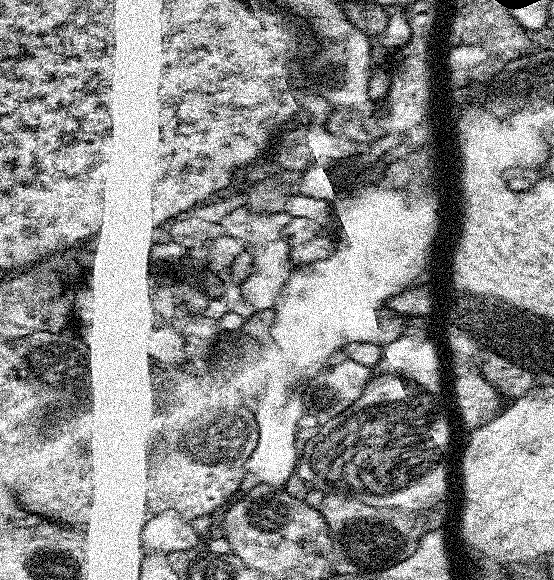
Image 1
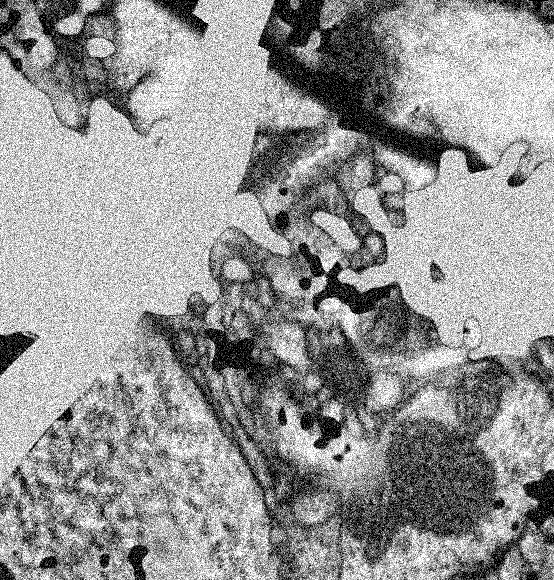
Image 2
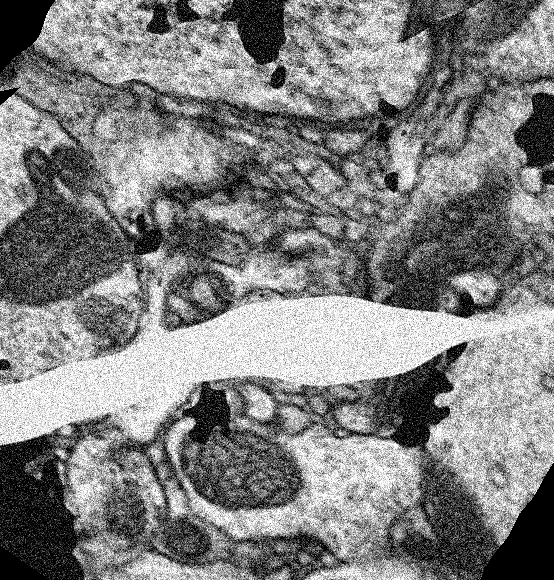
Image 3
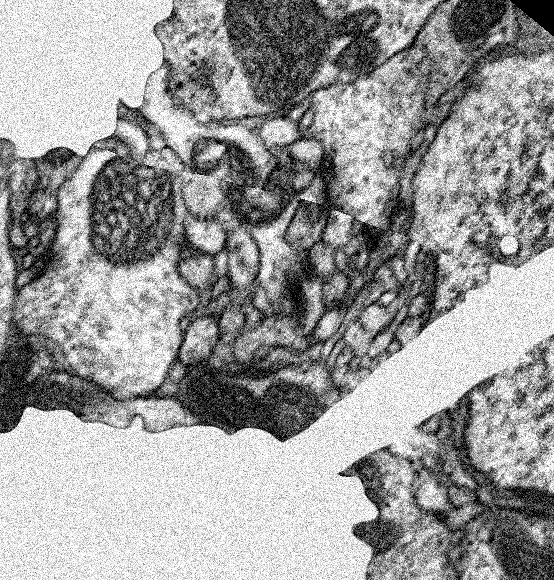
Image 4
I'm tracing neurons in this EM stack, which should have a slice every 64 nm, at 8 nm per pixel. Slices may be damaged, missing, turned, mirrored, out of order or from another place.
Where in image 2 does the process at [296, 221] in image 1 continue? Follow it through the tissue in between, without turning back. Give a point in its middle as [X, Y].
[235, 290]

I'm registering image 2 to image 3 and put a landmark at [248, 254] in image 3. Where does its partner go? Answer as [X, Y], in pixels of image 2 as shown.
[322, 316]

